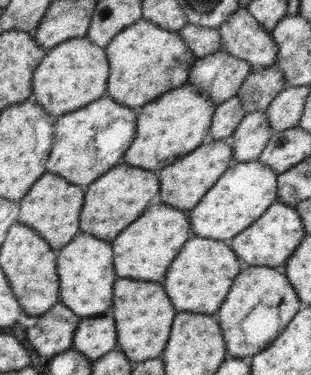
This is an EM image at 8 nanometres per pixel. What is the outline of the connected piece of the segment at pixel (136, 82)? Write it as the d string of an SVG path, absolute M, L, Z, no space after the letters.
M139 19L131 26L117 33L111 42L104 48L109 63L109 78L107 82L107 94L113 101L130 106L138 110L148 102L154 101L161 94L170 92L172 89L182 88L189 80L189 74L193 63L198 59L189 50L185 41L175 31L165 31L163 28L147 21Z

